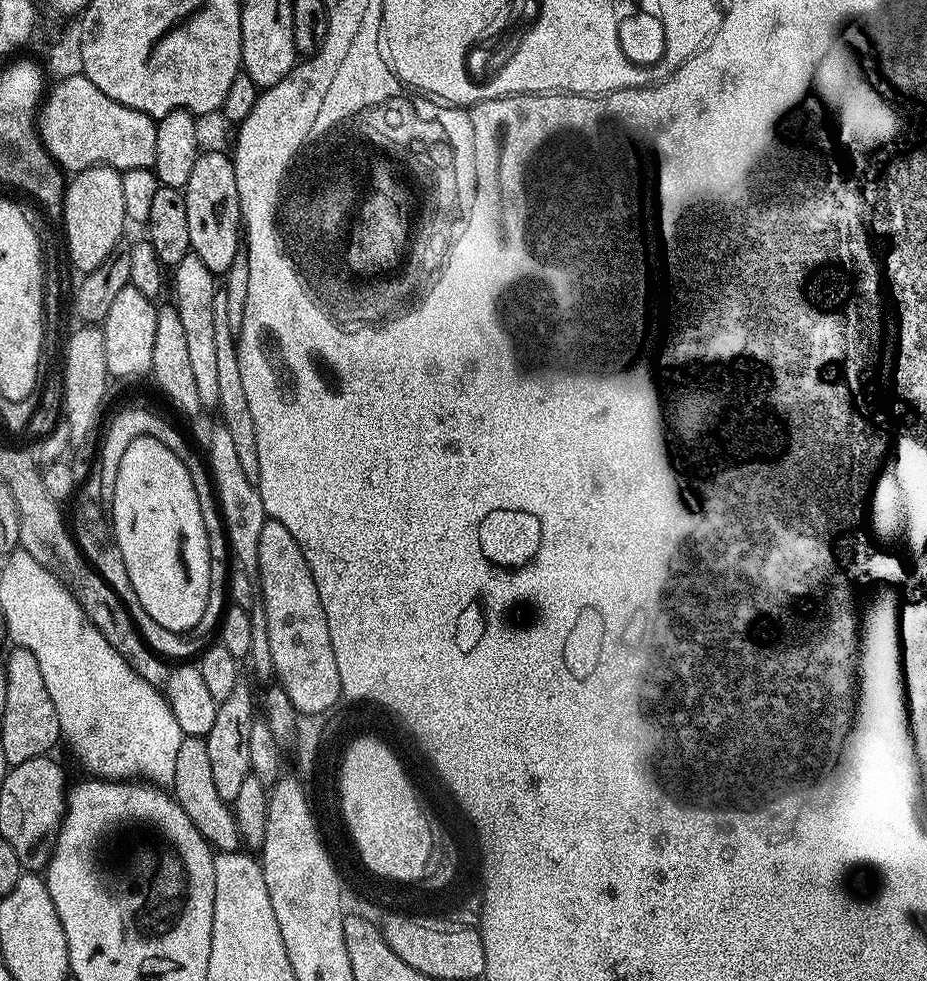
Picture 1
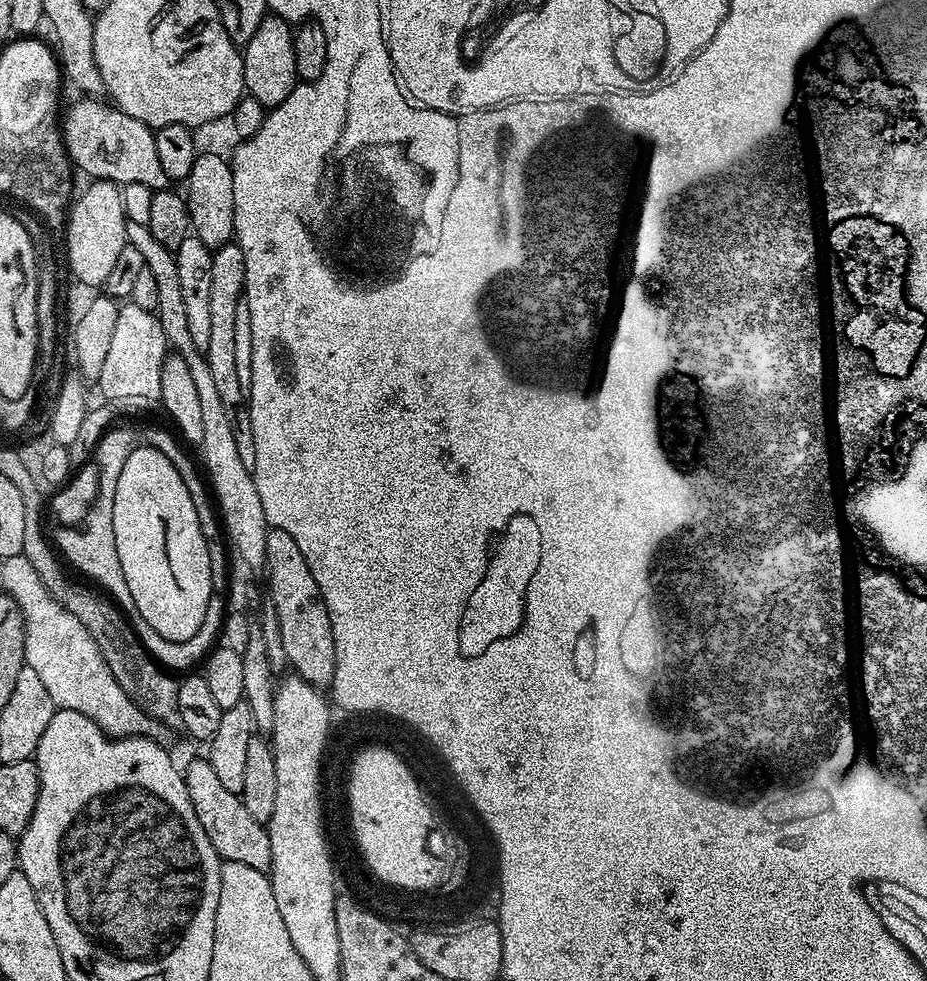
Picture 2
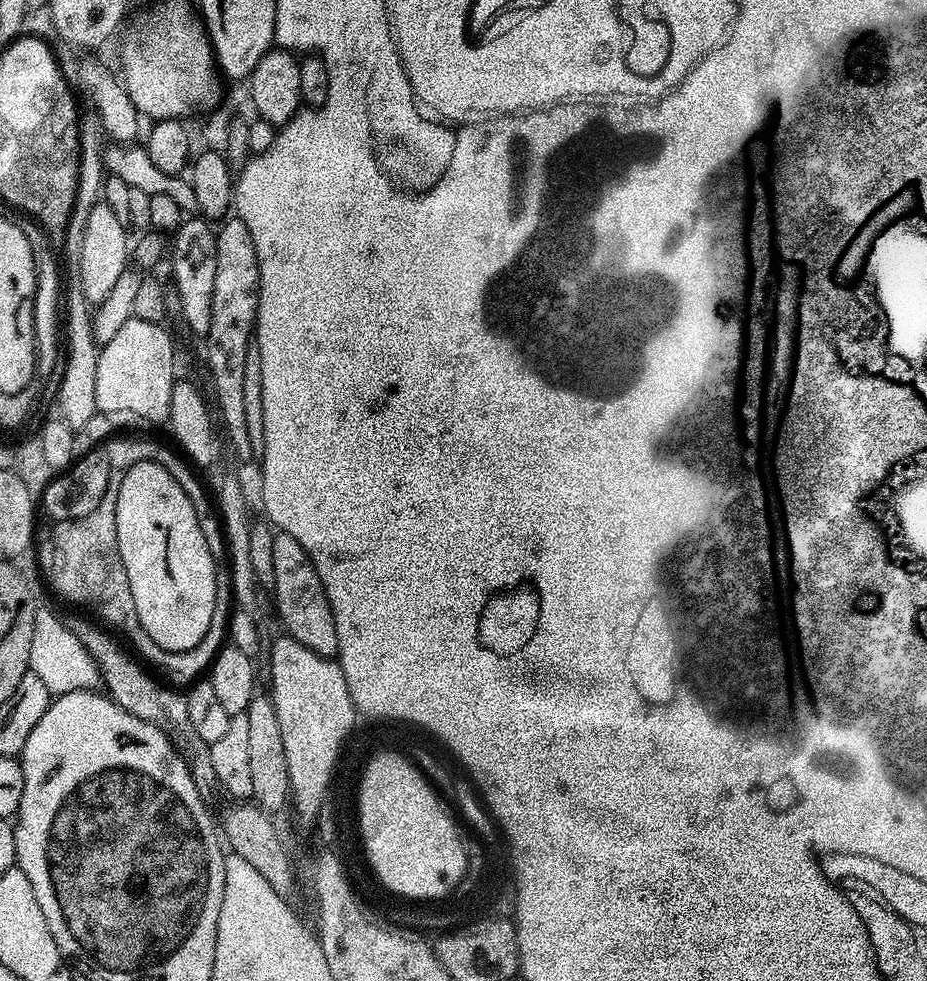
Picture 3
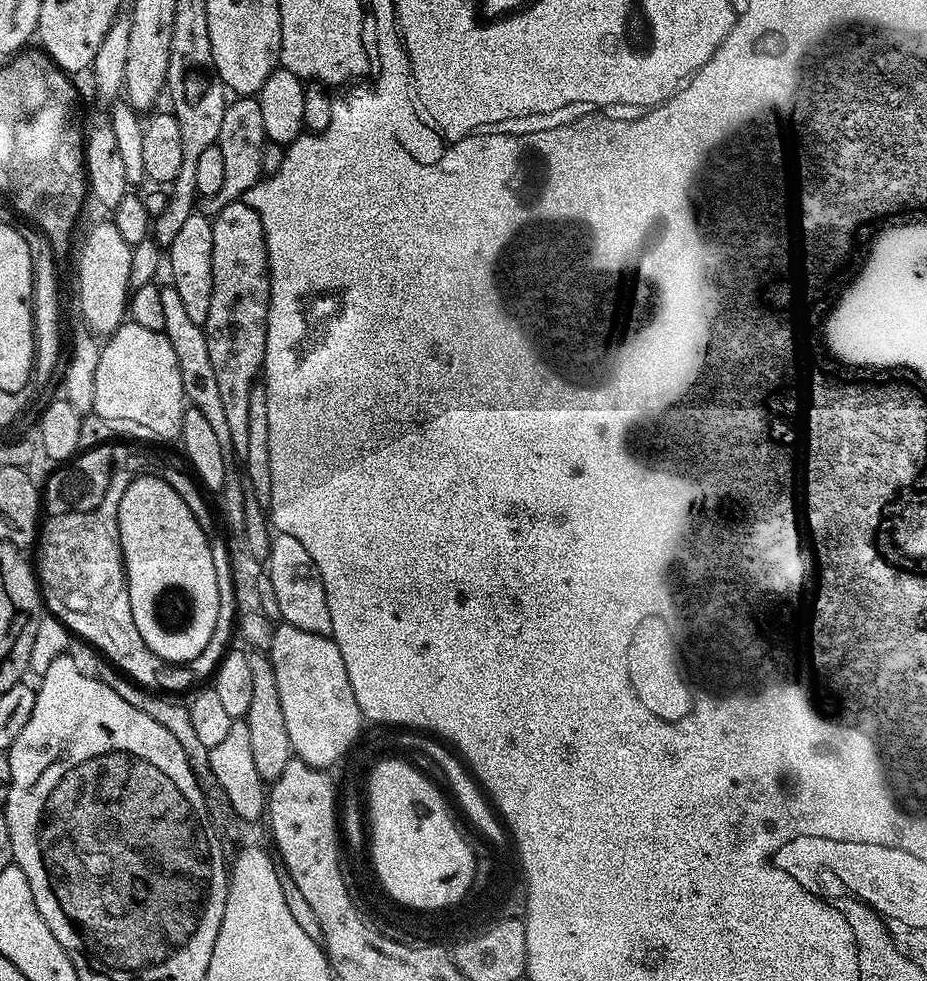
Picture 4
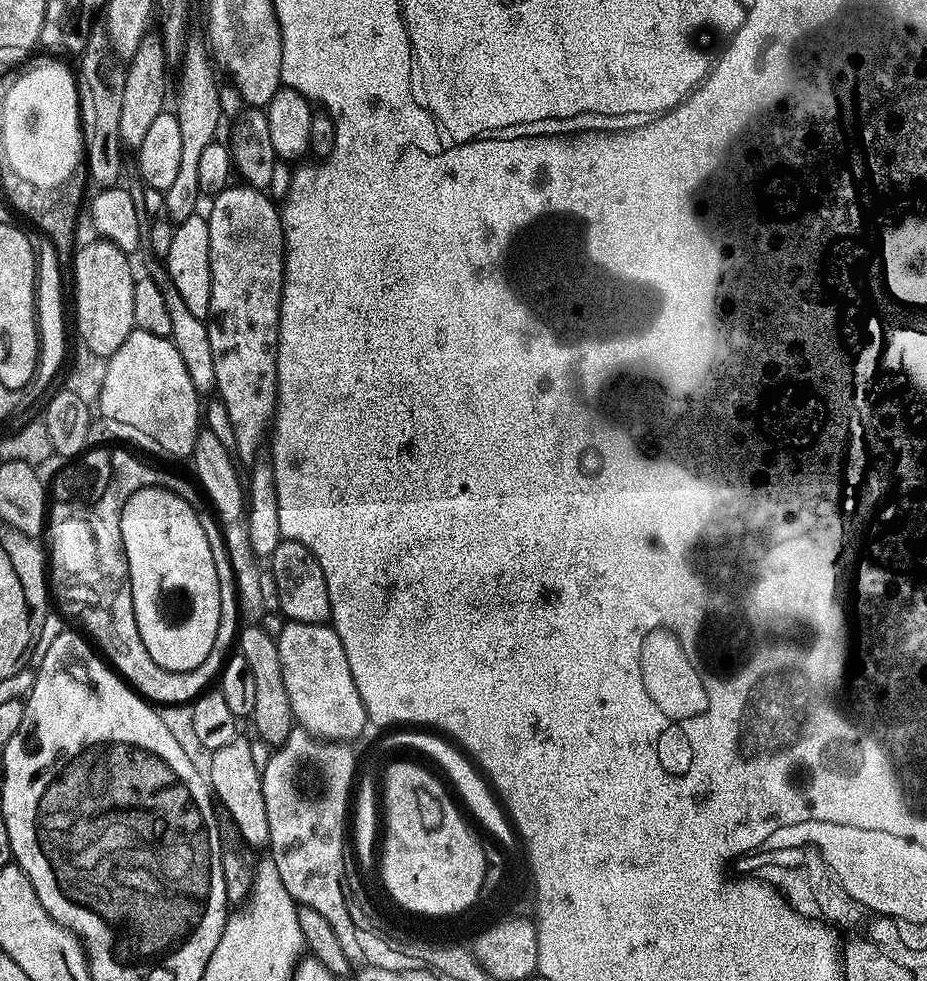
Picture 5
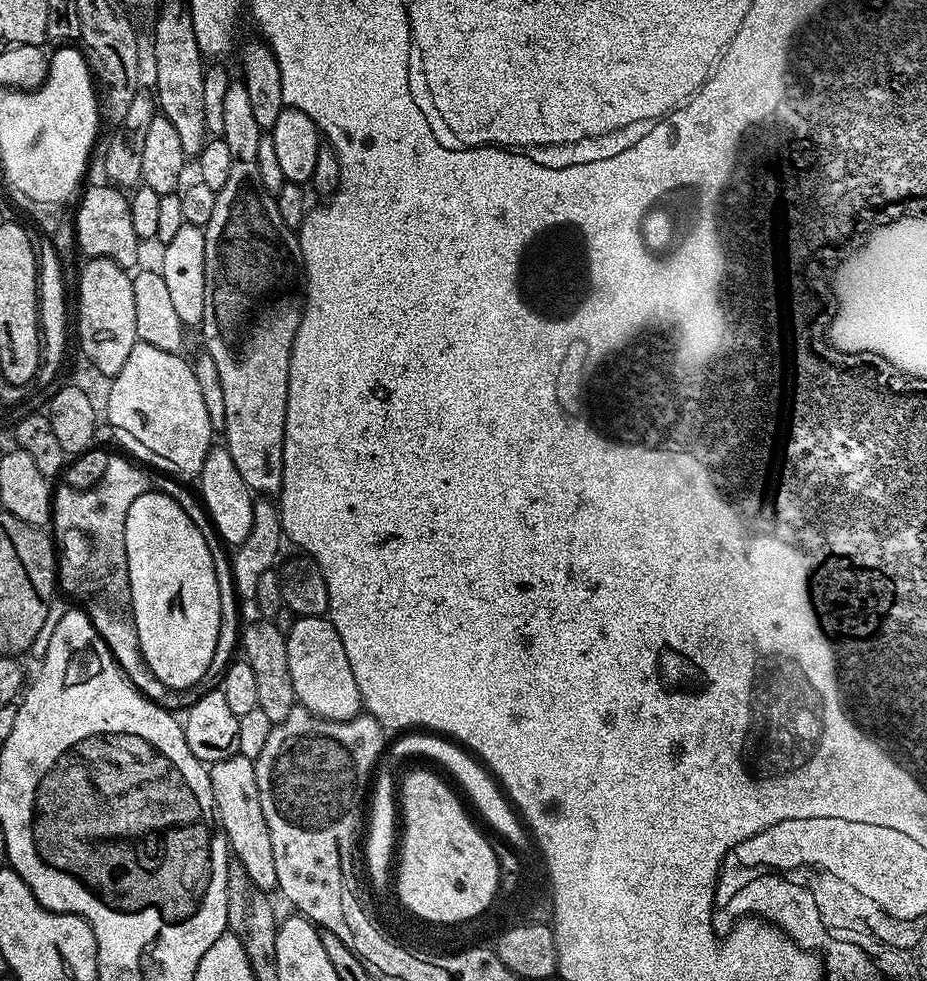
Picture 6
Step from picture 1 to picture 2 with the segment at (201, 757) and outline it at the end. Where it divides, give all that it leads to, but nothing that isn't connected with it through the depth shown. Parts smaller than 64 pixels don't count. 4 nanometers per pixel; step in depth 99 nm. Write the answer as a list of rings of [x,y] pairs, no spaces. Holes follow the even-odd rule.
[[[207,758],[190,761],[183,773],[194,814],[198,814],[198,822],[202,822],[202,830],[206,830],[206,838],[210,838],[210,846],[214,846],[221,861],[242,862],[242,866],[254,866],[254,870],[267,873],[272,867],[267,827],[250,818],[237,793],[222,786],[218,774],[214,774],[214,766],[210,766]]]

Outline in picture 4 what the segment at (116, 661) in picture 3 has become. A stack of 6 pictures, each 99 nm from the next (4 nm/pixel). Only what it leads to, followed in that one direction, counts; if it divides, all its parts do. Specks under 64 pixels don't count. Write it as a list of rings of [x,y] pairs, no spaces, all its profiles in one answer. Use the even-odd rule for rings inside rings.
[[[100,662],[94,672],[101,682],[110,686],[110,690],[114,690],[114,694],[118,694],[118,698],[122,698],[122,702],[130,702],[130,706],[134,706],[134,710],[142,710],[142,714],[150,714],[150,718],[154,718],[154,722],[158,722],[158,726],[166,726],[166,730],[170,730],[170,734],[174,734],[178,746],[182,746],[182,750],[188,755],[188,765],[191,766],[192,773],[200,784],[200,793],[206,802],[206,810],[212,827],[216,829],[217,833],[224,834],[224,831],[231,826],[232,820],[234,821],[230,798],[226,798],[226,790],[222,790],[222,786],[218,786],[218,778],[214,778],[214,774],[210,770],[209,748],[202,746],[202,741],[190,723],[188,704],[180,701],[183,699],[173,698],[171,695],[161,694],[156,690],[141,688],[136,681],[128,679],[119,668],[111,663]]]

